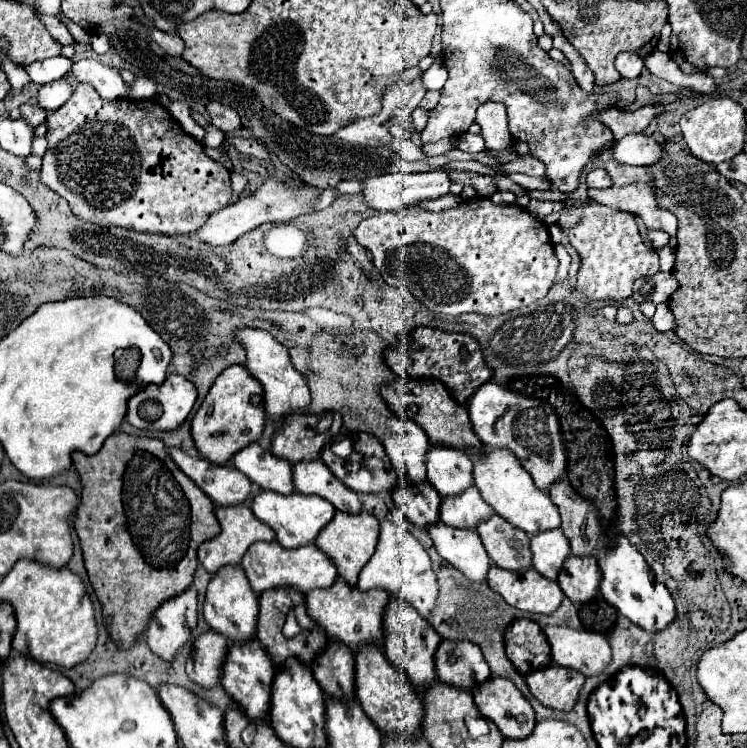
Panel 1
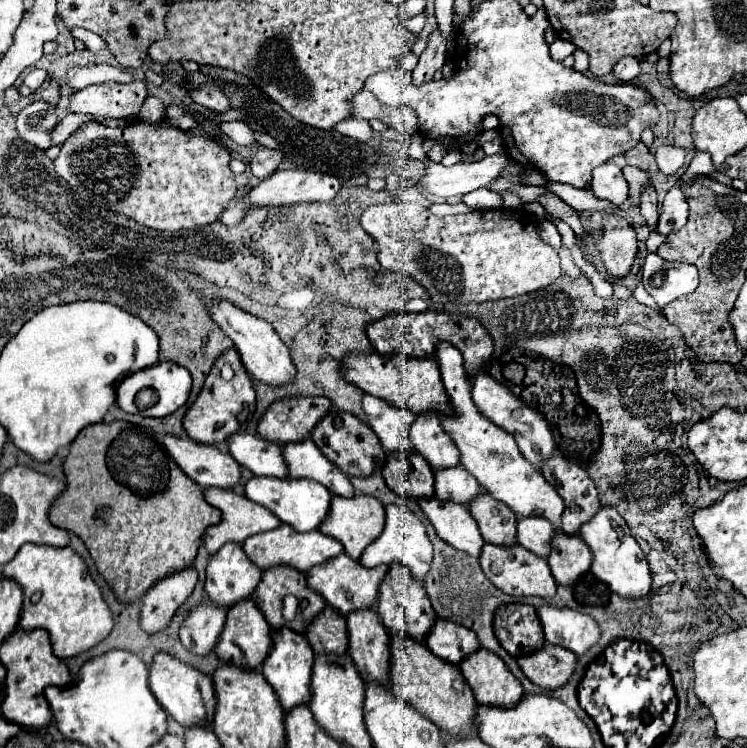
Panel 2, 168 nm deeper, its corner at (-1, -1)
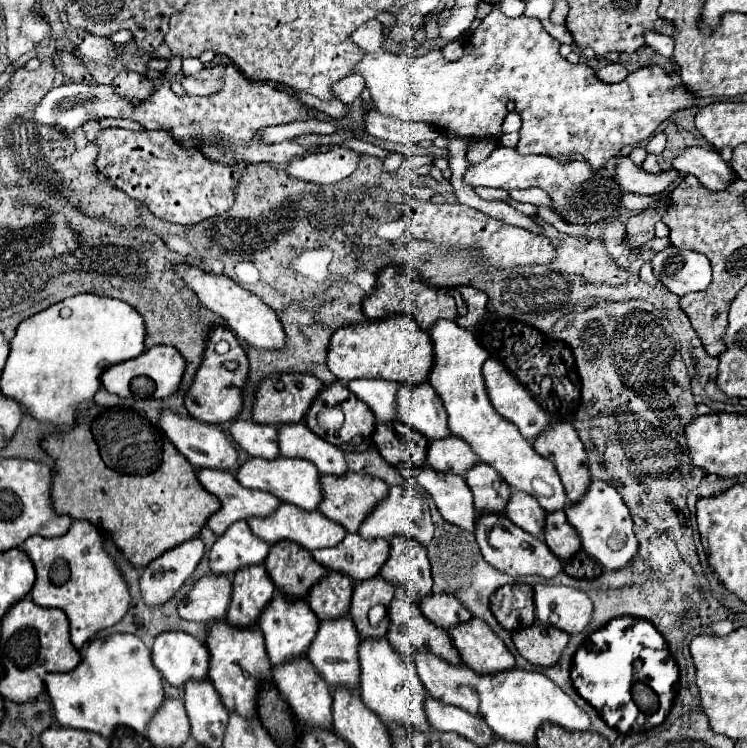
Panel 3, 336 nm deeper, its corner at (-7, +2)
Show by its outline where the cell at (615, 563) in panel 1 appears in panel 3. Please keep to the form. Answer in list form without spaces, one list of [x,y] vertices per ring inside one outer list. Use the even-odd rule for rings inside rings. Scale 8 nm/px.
[[[592,479],[590,489],[584,495],[584,501],[570,505],[566,515],[568,515],[568,521],[572,523],[572,527],[580,533],[584,551],[592,559],[596,559],[600,565],[604,565],[606,569],[618,571],[636,559],[636,553],[640,551],[640,543],[634,535],[634,523],[632,523],[626,503],[622,501],[622,497],[618,495],[618,491],[612,485],[608,485],[600,479]]]

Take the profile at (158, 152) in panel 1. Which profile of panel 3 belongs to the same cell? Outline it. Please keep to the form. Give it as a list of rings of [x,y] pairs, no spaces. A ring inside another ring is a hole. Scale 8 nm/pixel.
[[[108,127],[98,133],[94,143],[98,145],[98,155],[96,155],[98,173],[108,177],[112,181],[112,185],[118,187],[120,191],[124,191],[130,199],[142,203],[158,219],[164,219],[170,223],[180,223],[180,225],[194,225],[208,217],[226,213],[234,203],[234,189],[242,177],[238,171],[238,165],[220,163],[220,161],[216,163],[216,161],[208,159],[200,151],[200,147],[186,149],[164,129],[134,133],[128,129]]]

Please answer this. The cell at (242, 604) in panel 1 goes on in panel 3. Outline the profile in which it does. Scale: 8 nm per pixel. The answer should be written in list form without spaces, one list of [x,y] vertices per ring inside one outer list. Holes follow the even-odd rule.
[[[246,521],[234,523],[210,549],[210,569],[214,575],[234,577],[238,569],[262,565],[270,547],[252,535]]]

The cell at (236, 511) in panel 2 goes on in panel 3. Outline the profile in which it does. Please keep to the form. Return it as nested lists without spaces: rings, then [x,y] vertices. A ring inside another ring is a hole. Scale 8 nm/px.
[[[198,471],[198,479],[204,485],[204,489],[210,491],[212,495],[216,495],[222,503],[220,511],[216,511],[206,523],[218,537],[224,535],[226,529],[236,521],[248,521],[252,517],[270,517],[276,511],[276,507],[280,507],[280,501],[276,497],[268,495],[266,491],[252,491],[252,489],[242,487],[230,471],[228,473],[226,471]]]

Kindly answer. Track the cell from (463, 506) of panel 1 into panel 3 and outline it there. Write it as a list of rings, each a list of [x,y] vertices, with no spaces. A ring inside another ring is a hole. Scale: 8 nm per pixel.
[[[450,435],[444,441],[436,441],[428,445],[428,465],[444,475],[460,475],[466,477],[466,473],[478,463],[476,455],[472,455],[470,447],[462,441]]]

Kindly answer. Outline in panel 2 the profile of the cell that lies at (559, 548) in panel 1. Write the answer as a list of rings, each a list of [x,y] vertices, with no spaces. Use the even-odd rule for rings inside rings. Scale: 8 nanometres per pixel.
[[[518,518],[518,542],[542,558],[548,558],[550,554],[550,540],[554,530],[556,528],[546,522],[546,518]]]

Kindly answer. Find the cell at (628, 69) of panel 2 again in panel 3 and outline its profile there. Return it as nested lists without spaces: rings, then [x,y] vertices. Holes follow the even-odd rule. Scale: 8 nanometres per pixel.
[[[610,63],[610,65],[604,65],[604,67],[596,69],[596,77],[606,81],[606,83],[618,83],[618,81],[628,77],[628,71],[620,63]]]

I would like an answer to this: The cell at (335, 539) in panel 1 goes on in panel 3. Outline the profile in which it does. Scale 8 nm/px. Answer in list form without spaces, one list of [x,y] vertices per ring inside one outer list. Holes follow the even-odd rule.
[[[346,473],[344,477],[336,477],[336,475],[322,475],[320,483],[324,487],[324,499],[320,503],[320,511],[340,523],[348,533],[356,533],[360,529],[360,525],[364,523],[364,519],[368,517],[368,513],[372,509],[376,509],[376,503],[382,503],[382,499],[388,495],[388,485],[380,479],[372,479],[368,475],[354,475],[354,473]]]

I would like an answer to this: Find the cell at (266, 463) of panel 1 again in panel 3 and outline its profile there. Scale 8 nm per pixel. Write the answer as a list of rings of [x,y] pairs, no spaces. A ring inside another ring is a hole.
[[[234,421],[230,425],[232,439],[250,455],[260,459],[276,459],[278,451],[278,431],[272,425],[258,425],[254,421]]]

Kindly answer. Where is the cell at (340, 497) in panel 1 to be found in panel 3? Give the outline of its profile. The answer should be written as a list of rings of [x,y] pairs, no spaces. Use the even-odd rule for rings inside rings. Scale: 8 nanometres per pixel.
[[[306,423],[278,427],[280,455],[288,459],[306,459],[316,465],[322,475],[346,475],[348,465],[344,453],[328,441],[314,435]]]

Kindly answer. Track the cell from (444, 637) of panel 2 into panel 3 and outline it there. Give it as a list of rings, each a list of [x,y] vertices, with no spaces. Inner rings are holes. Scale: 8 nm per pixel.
[[[432,593],[432,599],[424,599],[424,603],[420,603],[420,611],[440,629],[452,629],[472,619],[470,611],[466,611],[460,601],[454,599],[454,595]]]

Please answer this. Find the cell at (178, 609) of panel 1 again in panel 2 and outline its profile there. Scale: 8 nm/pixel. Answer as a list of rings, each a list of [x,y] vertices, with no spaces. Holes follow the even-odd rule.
[[[188,566],[186,570],[178,570],[174,574],[168,574],[166,578],[160,578],[158,584],[152,586],[152,590],[146,590],[140,610],[142,630],[148,634],[164,630],[170,624],[174,612],[194,590],[196,578],[198,574],[194,566]]]

